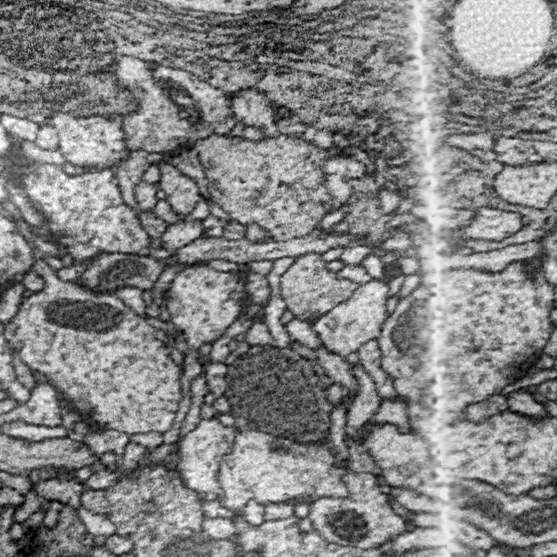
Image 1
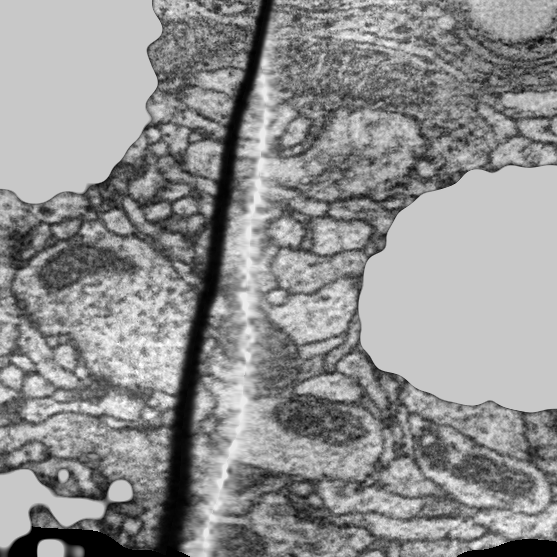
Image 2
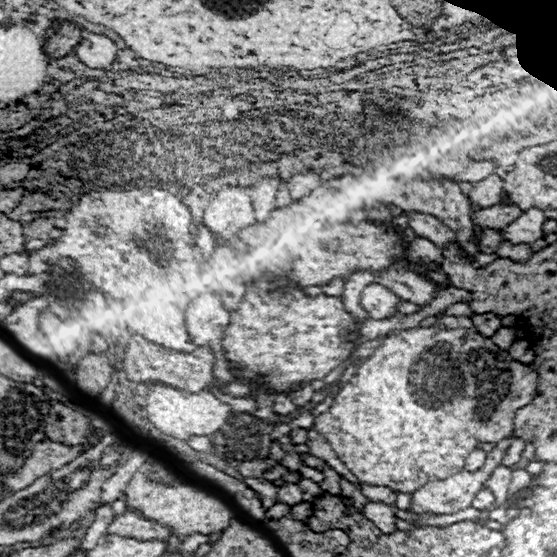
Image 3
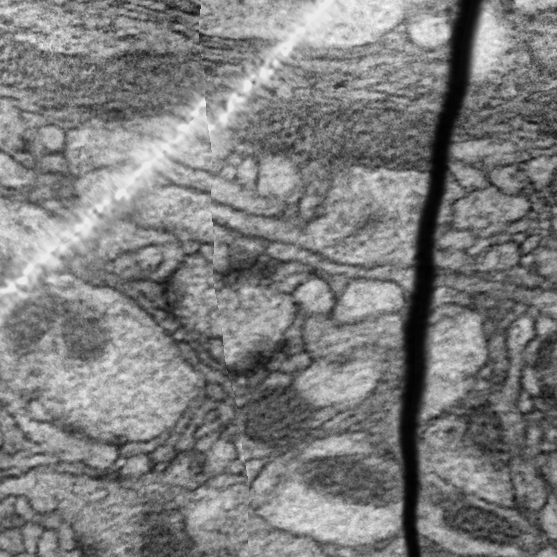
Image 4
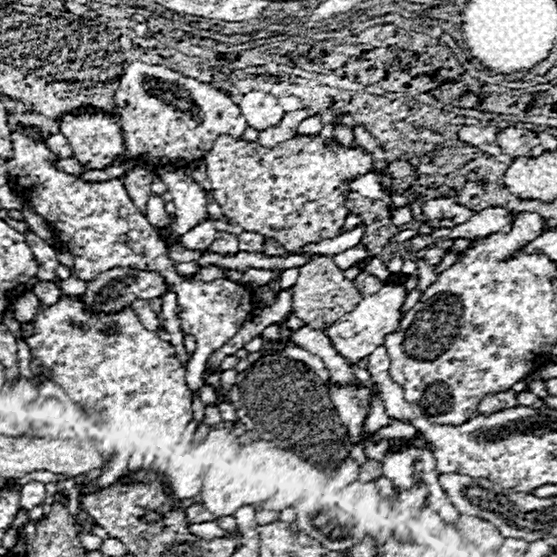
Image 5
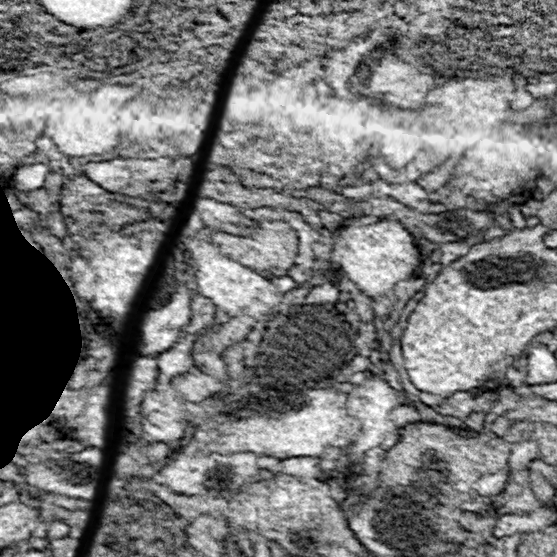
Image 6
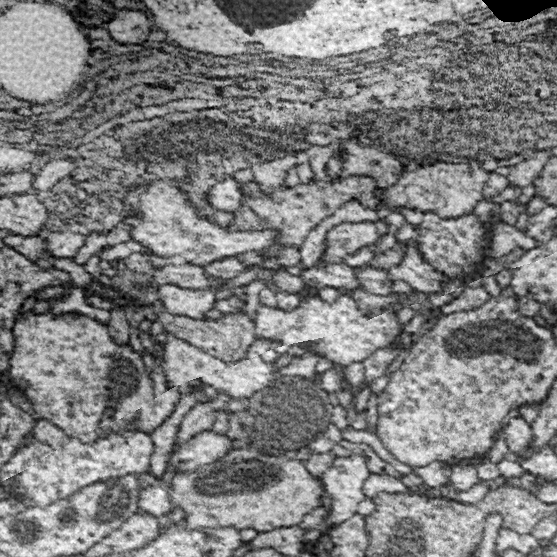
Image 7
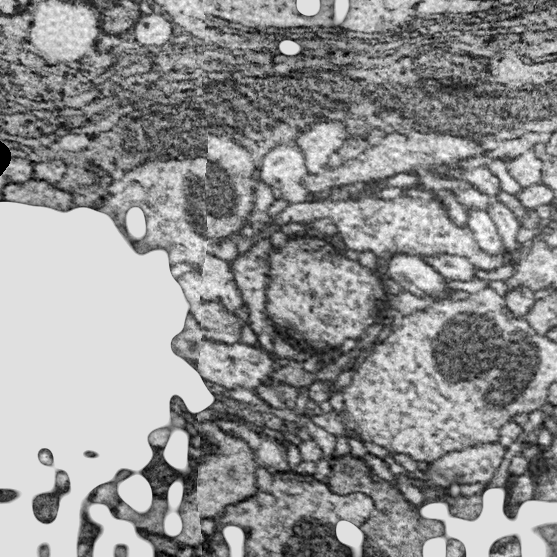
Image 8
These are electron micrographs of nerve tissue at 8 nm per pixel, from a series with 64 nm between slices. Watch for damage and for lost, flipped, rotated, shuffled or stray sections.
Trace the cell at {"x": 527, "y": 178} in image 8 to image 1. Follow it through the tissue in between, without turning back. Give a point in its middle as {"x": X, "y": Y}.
{"x": 46, "y": 139}

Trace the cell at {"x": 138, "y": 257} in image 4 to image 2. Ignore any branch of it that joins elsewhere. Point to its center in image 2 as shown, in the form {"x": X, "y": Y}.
{"x": 188, "y": 205}

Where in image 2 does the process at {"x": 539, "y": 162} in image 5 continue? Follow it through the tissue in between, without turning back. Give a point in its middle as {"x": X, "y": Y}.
{"x": 519, "y": 158}

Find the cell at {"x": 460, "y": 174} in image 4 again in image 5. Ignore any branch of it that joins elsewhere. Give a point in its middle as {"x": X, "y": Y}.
{"x": 484, "y": 137}

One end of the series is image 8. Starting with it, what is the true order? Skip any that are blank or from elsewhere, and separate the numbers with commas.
8, 3, 4, 2, 7, 6, 1, 5

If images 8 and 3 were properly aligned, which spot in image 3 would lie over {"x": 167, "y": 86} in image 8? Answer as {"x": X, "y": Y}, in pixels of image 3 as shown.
{"x": 114, "y": 112}

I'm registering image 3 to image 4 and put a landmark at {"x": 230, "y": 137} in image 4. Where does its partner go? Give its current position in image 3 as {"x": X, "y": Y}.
{"x": 280, "y": 160}

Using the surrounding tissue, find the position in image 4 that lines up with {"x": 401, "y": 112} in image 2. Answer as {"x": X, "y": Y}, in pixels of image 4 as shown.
{"x": 418, "y": 169}

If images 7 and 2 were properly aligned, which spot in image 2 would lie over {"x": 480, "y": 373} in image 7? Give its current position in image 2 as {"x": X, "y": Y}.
{"x": 109, "y": 297}

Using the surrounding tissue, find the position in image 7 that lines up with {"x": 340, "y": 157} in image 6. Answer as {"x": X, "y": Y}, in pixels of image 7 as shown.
{"x": 297, "y": 240}

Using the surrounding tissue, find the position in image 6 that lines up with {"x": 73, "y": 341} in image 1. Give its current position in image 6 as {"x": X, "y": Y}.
{"x": 510, "y": 298}

